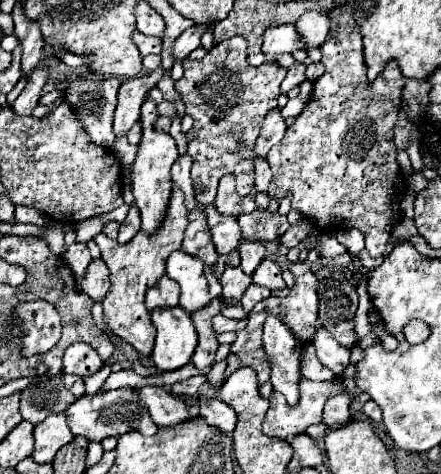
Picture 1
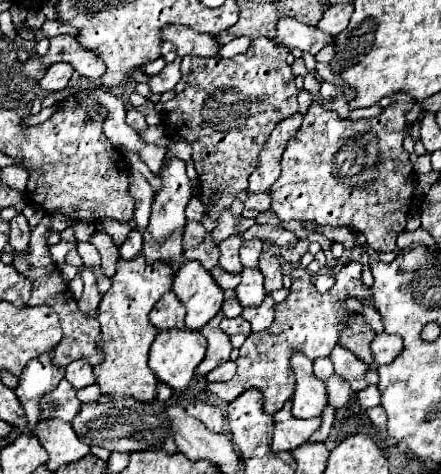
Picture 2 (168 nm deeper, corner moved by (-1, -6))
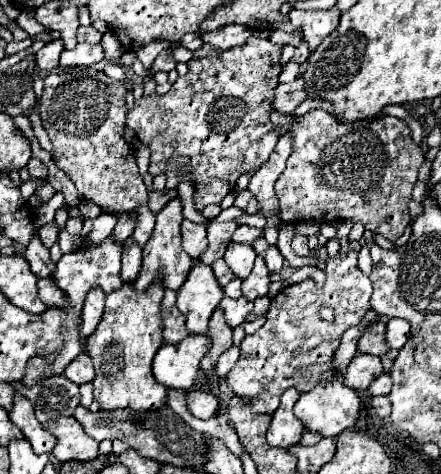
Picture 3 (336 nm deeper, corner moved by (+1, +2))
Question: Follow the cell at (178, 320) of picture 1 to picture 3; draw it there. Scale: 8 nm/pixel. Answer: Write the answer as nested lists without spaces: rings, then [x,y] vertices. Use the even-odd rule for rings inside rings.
[[[188,334],[180,344],[162,344],[152,362],[156,380],[166,388],[192,388],[200,360],[206,356],[210,344],[206,334]]]

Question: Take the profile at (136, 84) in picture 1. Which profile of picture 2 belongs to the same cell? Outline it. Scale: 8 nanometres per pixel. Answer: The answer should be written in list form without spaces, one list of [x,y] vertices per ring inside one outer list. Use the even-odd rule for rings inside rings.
[[[176,58],[172,64],[166,64],[166,68],[148,78],[148,84],[152,88],[152,92],[166,92],[166,90],[172,90],[180,80],[180,58]]]

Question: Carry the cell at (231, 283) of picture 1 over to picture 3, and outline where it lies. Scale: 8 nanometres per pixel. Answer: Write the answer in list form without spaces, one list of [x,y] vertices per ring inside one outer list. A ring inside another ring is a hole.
[[[258,256],[256,262],[254,262],[252,272],[248,274],[248,278],[242,280],[242,292],[248,300],[256,300],[258,296],[268,294],[268,284],[270,284],[270,274],[266,270],[264,260]]]

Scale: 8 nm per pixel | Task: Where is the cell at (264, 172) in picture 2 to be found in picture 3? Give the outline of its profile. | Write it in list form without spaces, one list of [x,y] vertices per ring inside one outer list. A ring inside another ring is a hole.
[[[286,132],[280,136],[272,156],[266,160],[266,164],[250,178],[248,190],[258,198],[260,202],[260,210],[264,210],[266,214],[266,228],[264,228],[264,238],[268,244],[276,244],[278,240],[278,230],[276,226],[282,222],[278,216],[278,200],[274,194],[274,182],[278,180],[278,176],[282,174],[282,170],[286,168],[286,160],[292,152],[292,134]]]

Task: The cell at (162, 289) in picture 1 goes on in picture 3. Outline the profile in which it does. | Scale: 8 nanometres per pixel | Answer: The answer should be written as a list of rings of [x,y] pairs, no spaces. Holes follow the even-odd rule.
[[[170,288],[164,290],[164,300],[162,300],[162,316],[164,316],[164,342],[176,344],[188,336],[188,330],[184,326],[184,316],[176,308],[176,292]]]

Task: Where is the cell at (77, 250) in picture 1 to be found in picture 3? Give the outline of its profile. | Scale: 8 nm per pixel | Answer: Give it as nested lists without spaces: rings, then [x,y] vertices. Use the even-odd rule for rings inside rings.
[[[92,288],[92,292],[88,292],[86,300],[84,300],[84,308],[82,308],[82,334],[90,336],[96,330],[96,324],[102,318],[104,312],[104,298],[106,294],[100,292],[100,288]]]

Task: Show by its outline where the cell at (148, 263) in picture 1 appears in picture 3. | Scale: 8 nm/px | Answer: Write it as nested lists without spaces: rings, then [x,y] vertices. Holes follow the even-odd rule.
[[[156,278],[144,292],[136,292],[134,284],[122,284],[116,292],[110,292],[106,296],[104,316],[92,336],[88,336],[88,354],[94,362],[96,378],[94,378],[94,398],[100,402],[100,408],[104,410],[116,410],[116,408],[132,408],[134,412],[154,410],[166,404],[166,388],[156,382],[152,374],[152,358],[156,350],[162,346],[162,318],[160,318],[160,302],[164,296],[162,280]]]

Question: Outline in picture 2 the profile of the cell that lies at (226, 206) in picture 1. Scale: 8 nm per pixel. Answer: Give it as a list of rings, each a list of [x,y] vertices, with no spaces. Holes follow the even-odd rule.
[[[224,210],[218,218],[218,226],[214,228],[214,232],[210,234],[214,244],[220,244],[222,240],[230,238],[230,236],[240,236],[244,234],[250,226],[254,224],[254,218],[242,218],[242,216],[232,216],[230,210]]]

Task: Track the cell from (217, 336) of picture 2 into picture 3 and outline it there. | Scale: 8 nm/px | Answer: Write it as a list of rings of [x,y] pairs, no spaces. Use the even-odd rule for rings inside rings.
[[[222,308],[214,310],[214,314],[210,318],[210,326],[208,326],[208,336],[212,340],[212,348],[208,350],[208,354],[204,356],[204,360],[200,364],[202,370],[212,370],[216,360],[220,358],[220,354],[232,346],[232,328],[226,324]]]

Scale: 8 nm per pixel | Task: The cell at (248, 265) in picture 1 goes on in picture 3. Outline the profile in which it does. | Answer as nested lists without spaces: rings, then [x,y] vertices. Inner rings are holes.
[[[238,226],[232,240],[234,242],[242,242],[242,244],[252,244],[256,238],[262,236],[260,228],[252,228],[252,226]]]

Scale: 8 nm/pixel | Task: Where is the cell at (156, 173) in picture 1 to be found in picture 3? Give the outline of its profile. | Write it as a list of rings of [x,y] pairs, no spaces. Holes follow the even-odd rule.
[[[174,198],[170,200],[158,214],[156,214],[156,226],[154,226],[154,232],[150,236],[150,240],[144,244],[142,248],[142,270],[138,272],[138,278],[134,282],[136,290],[142,292],[156,276],[162,276],[164,280],[164,288],[172,288],[172,290],[178,290],[182,286],[182,282],[186,280],[194,260],[182,250],[182,244],[180,244],[180,224],[182,224],[182,200],[180,198]]]

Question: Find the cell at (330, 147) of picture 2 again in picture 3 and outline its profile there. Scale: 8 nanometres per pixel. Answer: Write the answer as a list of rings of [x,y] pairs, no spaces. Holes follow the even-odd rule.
[[[312,110],[300,116],[290,126],[290,132],[294,136],[292,154],[284,172],[276,180],[282,222],[362,222],[366,230],[392,242],[404,234],[406,226],[412,222],[408,214],[408,202],[412,200],[412,188],[418,180],[418,168],[424,162],[422,150],[412,142],[404,120],[382,116],[378,120],[366,120],[364,124],[340,124],[330,112]]]

